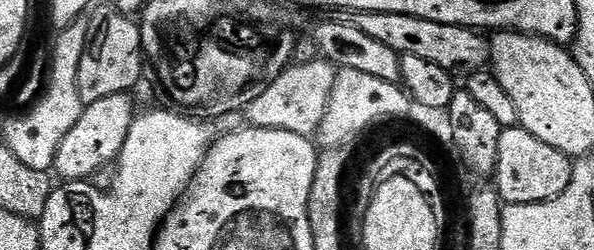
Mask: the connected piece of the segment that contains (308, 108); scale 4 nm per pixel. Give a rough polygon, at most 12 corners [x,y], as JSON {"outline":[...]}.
{"outline":[[322,58],[288,66],[244,110],[310,138],[335,84]]}

